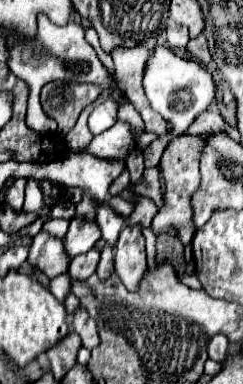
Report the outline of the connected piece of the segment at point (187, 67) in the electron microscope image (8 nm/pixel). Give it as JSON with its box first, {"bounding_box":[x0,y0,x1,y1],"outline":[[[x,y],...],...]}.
{"bounding_box":[143,46,215,168],"outline":[[[155,46],[153,54],[149,56],[149,60],[145,64],[143,86],[147,88],[147,98],[151,102],[151,108],[173,124],[173,130],[153,141],[143,151],[145,168],[152,168],[159,165],[165,146],[171,141],[171,138],[183,134],[191,126],[191,122],[201,112],[205,112],[205,108],[213,102],[215,82],[213,82],[211,74],[195,60],[181,58],[165,46]]]}

